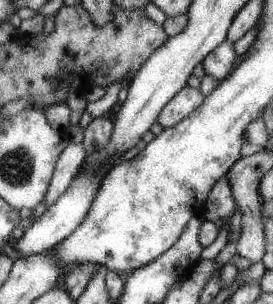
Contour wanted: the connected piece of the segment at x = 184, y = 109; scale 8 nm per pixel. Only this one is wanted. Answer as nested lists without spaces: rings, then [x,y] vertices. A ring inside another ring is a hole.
[[[186,85],[169,100],[158,116],[157,122],[163,127],[172,127],[187,118],[194,108],[204,102],[204,94],[200,89]]]

